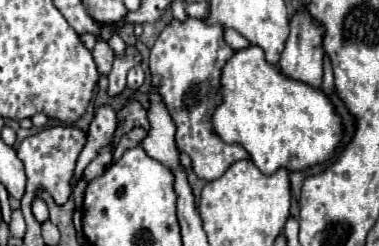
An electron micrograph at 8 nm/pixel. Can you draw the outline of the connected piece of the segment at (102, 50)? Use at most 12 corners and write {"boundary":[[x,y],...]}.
{"boundary":[[98,40],[92,56],[98,72],[108,76],[114,52],[104,40]]}

